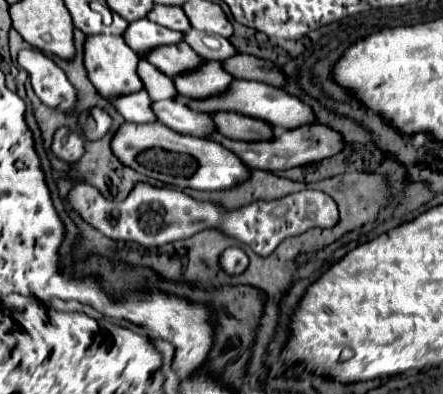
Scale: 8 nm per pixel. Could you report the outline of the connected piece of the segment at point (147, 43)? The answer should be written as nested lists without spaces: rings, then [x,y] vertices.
[[[145,18],[145,20],[137,20],[137,22],[129,24],[129,30],[125,32],[125,42],[135,50],[135,54],[145,56],[159,46],[183,42],[183,34],[157,26],[155,22],[149,22]]]

